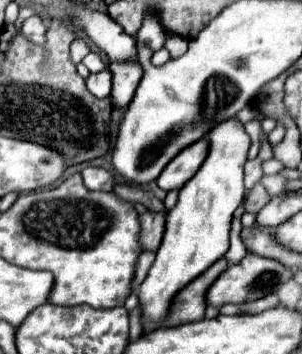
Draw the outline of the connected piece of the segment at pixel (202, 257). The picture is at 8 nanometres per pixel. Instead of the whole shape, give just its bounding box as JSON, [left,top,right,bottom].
[137,119,251,335]

